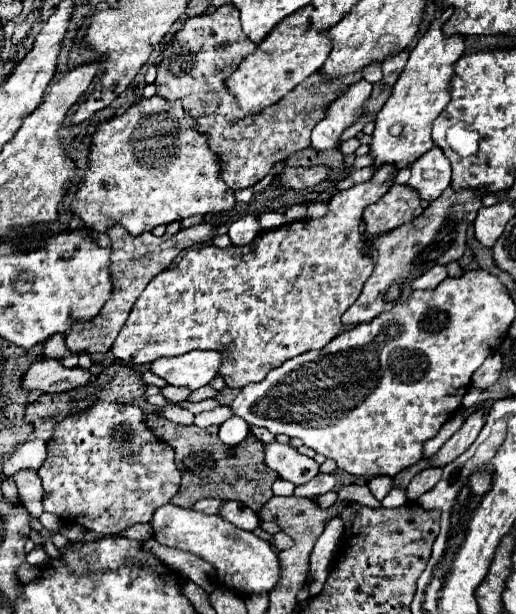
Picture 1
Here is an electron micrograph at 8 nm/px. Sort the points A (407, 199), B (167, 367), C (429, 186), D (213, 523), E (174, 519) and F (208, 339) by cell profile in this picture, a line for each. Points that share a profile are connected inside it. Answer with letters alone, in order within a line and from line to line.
A
B
C
D E
F

